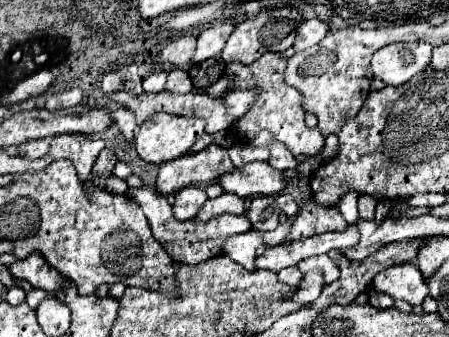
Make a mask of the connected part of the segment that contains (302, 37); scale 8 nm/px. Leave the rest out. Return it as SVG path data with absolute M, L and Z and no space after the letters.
M313 18L313 20L307 20L303 22L299 28L297 28L297 38L293 42L293 50L299 52L299 50L305 50L305 48L311 48L315 44L319 44L325 34L329 32L329 26L325 22L321 22L319 18Z

